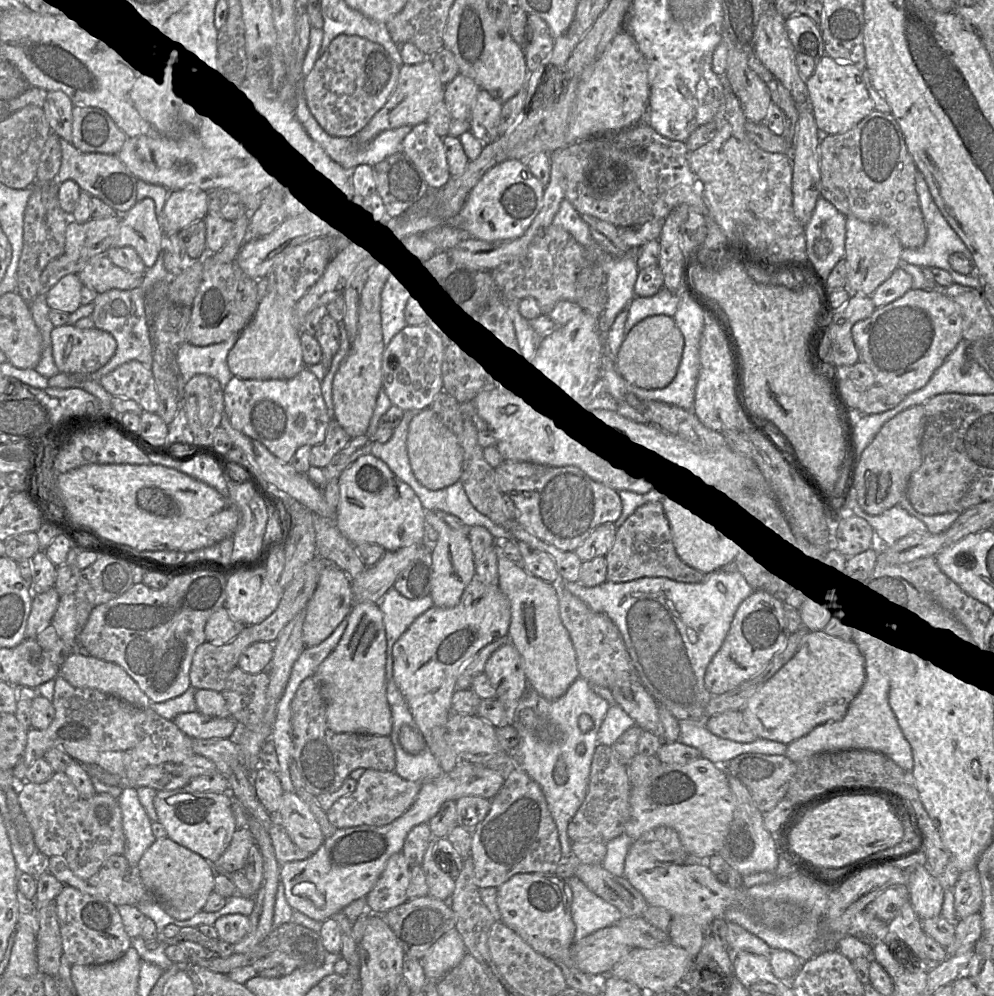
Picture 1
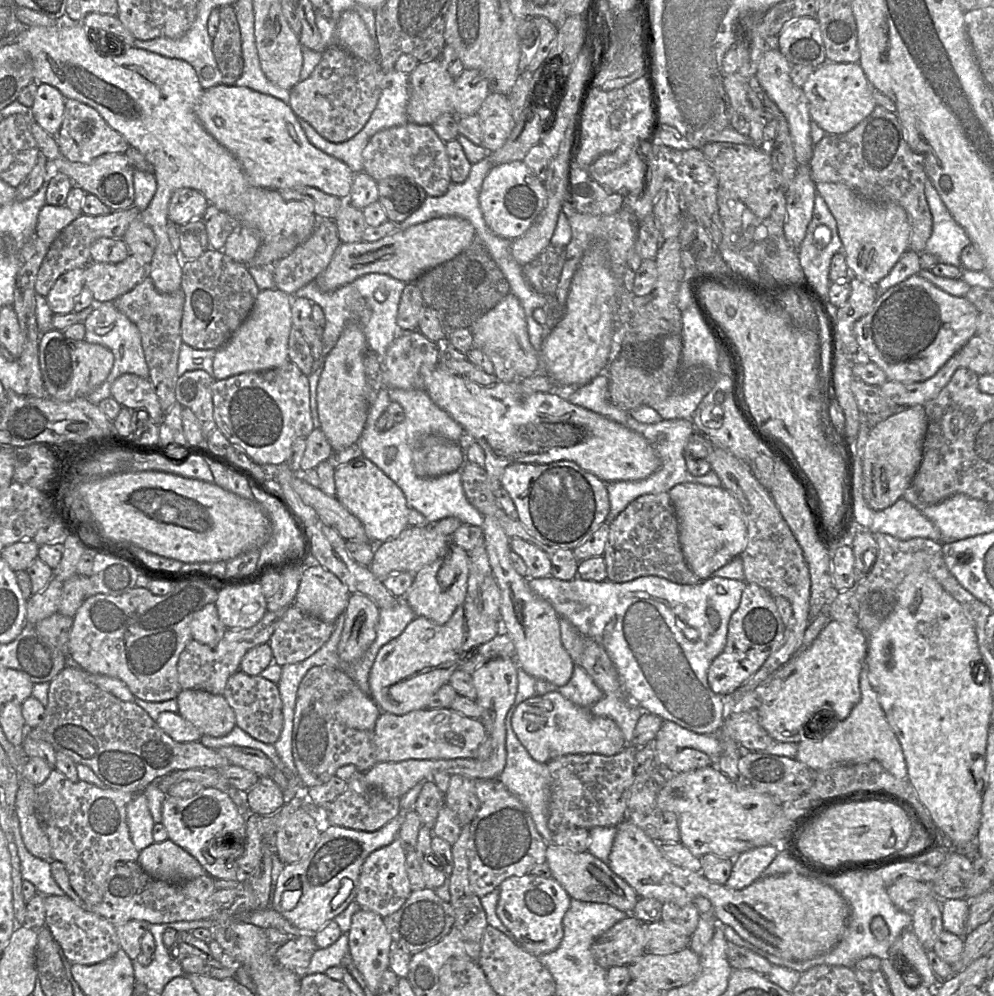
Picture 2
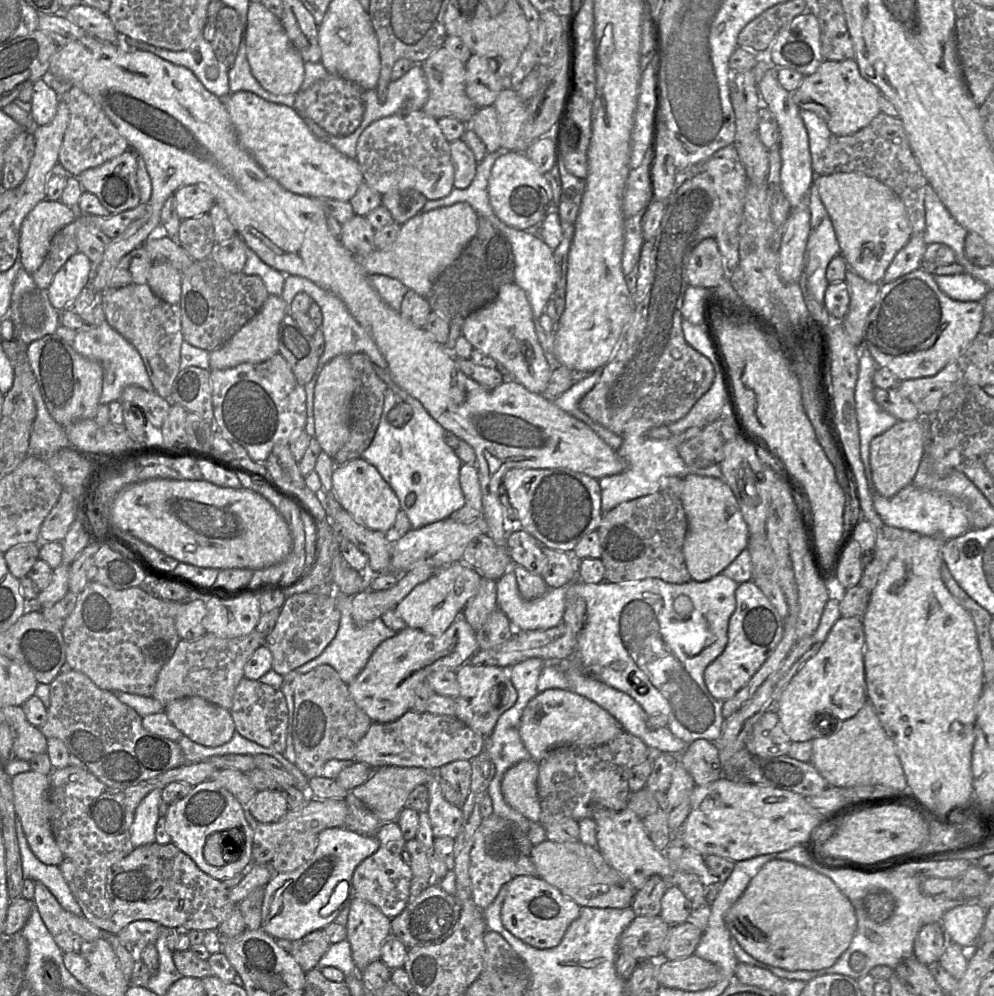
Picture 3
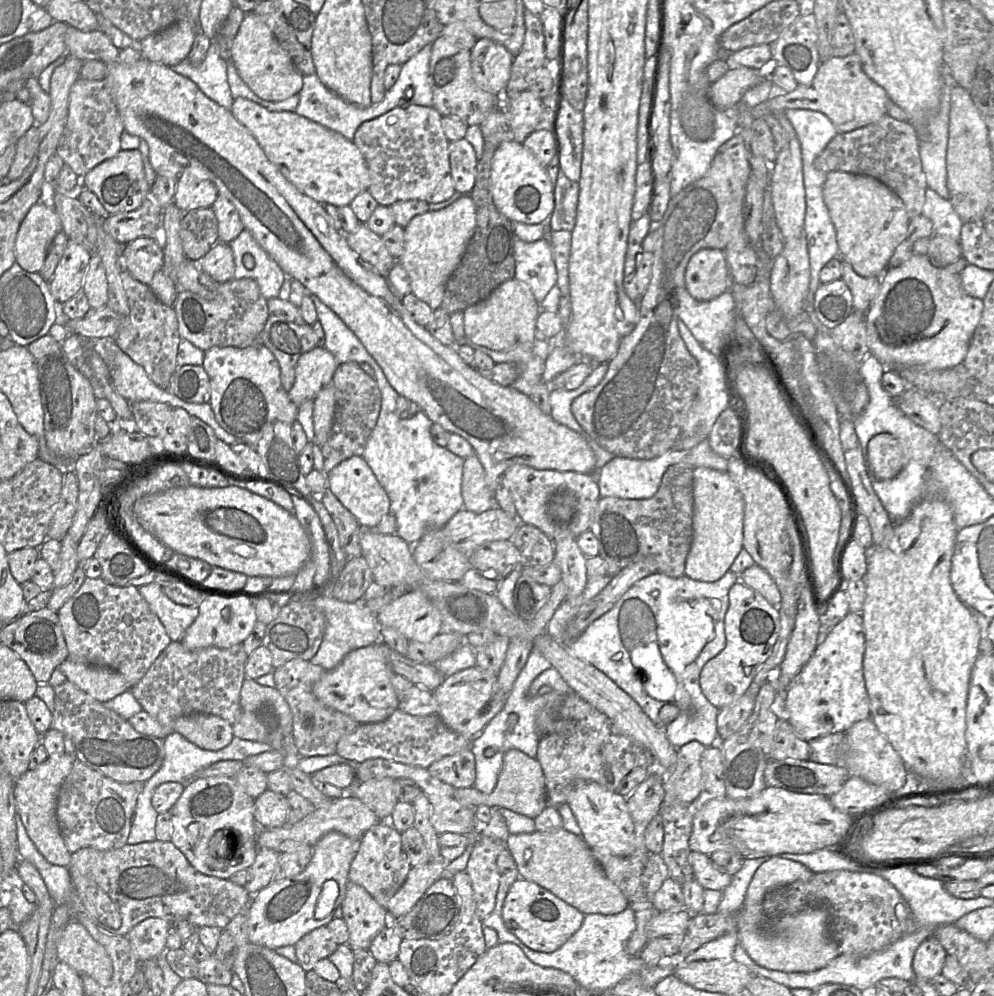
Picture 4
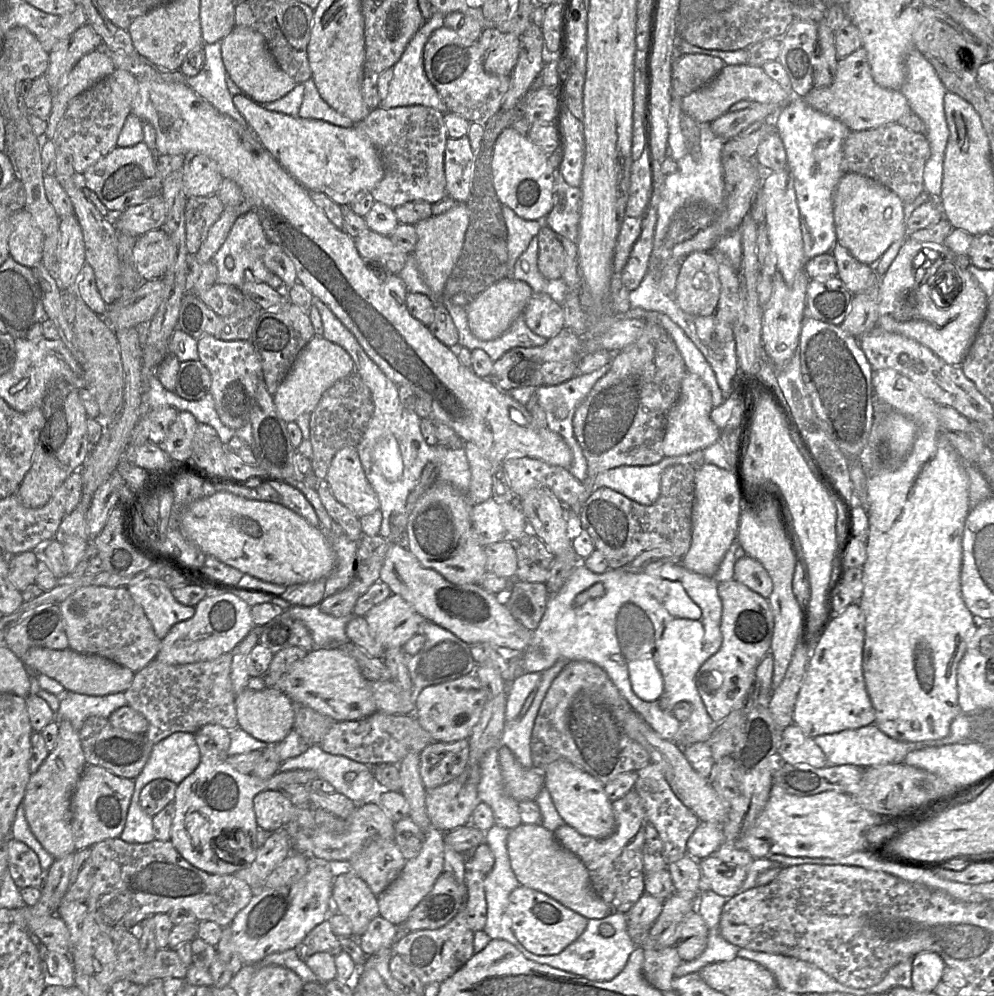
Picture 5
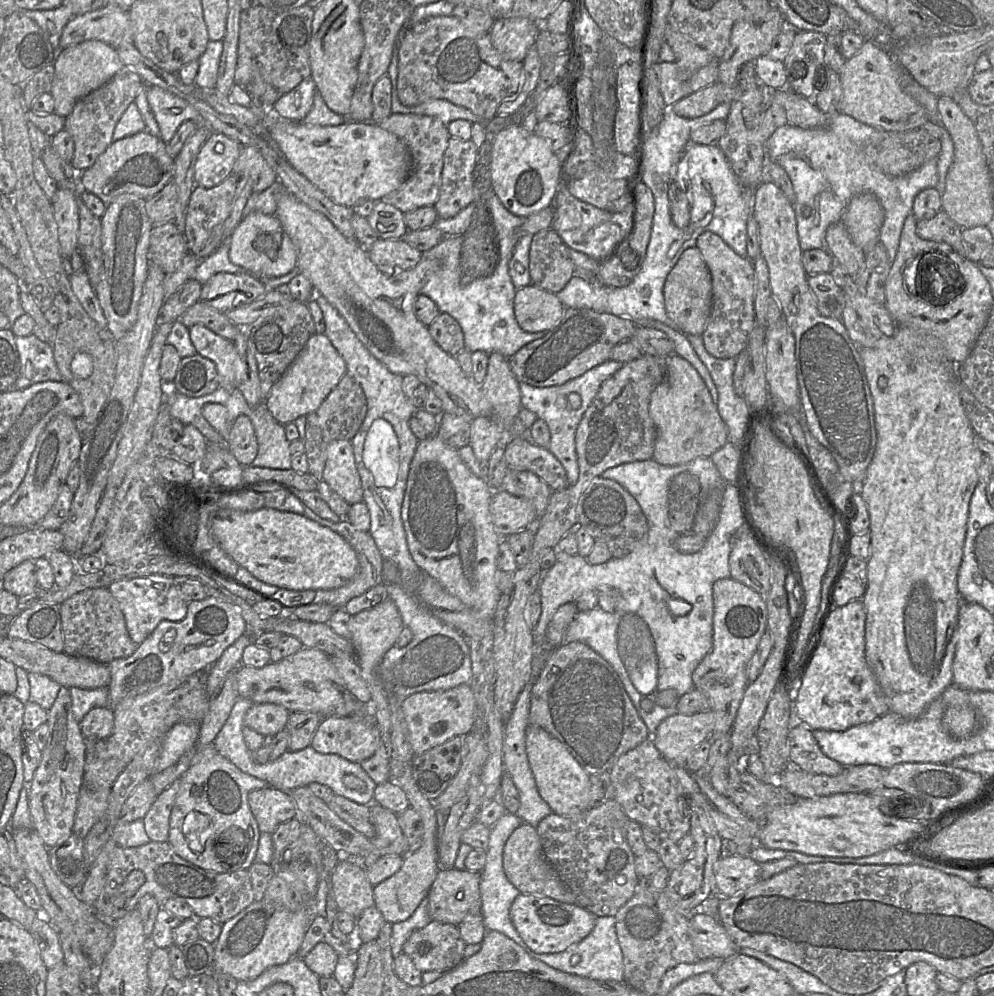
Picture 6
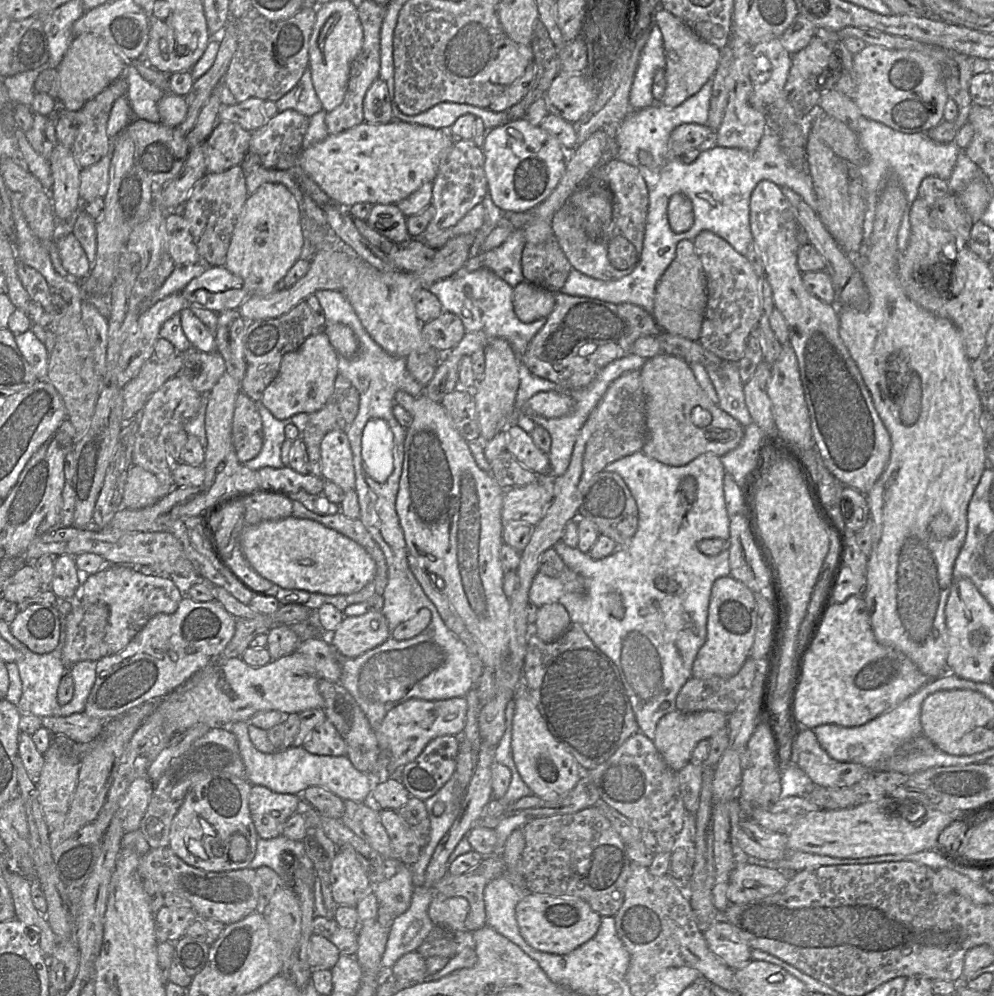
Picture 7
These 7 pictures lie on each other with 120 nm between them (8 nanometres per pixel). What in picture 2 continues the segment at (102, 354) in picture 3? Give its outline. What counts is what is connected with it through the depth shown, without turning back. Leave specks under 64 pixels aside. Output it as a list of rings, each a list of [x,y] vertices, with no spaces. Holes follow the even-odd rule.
[[[104,302],[96,305],[96,308],[84,321],[84,340],[92,344],[100,344],[107,347],[114,355],[114,363],[106,380],[87,399],[99,404],[102,400],[112,397],[111,386],[113,382],[123,374],[131,373],[142,378],[149,379],[149,368],[146,363],[141,343],[141,335],[137,326],[115,306],[114,302]]]

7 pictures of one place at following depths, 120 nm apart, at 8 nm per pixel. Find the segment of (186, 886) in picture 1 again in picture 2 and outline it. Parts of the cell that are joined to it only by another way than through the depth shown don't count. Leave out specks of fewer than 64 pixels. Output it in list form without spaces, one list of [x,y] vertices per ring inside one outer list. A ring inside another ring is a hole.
[[[170,839],[146,847],[139,853],[136,862],[150,876],[172,883],[208,875],[192,855]]]

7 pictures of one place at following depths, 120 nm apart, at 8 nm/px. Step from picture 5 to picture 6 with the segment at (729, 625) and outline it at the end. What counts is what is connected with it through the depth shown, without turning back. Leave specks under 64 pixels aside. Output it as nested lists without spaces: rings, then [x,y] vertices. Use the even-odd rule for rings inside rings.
[[[731,578],[719,579],[713,584],[713,606],[712,648],[695,668],[692,679],[694,687],[704,693],[711,704],[714,727],[710,738],[719,738],[733,728],[748,685],[746,666],[767,629],[767,609],[764,597]]]

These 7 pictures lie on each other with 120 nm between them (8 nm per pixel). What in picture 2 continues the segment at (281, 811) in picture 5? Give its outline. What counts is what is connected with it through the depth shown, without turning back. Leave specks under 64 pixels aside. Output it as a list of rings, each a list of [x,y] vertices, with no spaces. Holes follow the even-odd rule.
[[[260,776],[257,783],[247,792],[250,814],[274,814],[284,806],[286,801],[283,790],[270,776]]]

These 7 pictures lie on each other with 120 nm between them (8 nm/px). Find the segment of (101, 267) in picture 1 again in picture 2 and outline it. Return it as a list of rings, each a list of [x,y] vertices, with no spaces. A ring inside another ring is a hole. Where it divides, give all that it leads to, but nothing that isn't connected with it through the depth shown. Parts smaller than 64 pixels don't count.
[[[130,254],[124,261],[118,263],[90,262],[85,267],[85,286],[92,292],[97,304],[114,302],[140,284],[147,276],[148,266]]]

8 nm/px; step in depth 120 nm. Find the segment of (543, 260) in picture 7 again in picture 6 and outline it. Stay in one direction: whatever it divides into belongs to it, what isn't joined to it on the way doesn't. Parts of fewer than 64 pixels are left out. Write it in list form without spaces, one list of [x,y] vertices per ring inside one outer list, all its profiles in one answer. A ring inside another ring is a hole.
[[[551,227],[533,235],[529,251],[531,284],[557,294],[575,275],[568,246]]]

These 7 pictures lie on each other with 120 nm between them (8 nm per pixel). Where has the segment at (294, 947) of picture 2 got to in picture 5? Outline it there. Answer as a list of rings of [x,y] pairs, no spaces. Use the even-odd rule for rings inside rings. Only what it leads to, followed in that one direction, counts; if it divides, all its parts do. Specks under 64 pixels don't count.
[[[328,920],[313,928],[294,949],[304,962],[315,953],[327,952],[336,956],[343,951],[338,936],[333,933]]]

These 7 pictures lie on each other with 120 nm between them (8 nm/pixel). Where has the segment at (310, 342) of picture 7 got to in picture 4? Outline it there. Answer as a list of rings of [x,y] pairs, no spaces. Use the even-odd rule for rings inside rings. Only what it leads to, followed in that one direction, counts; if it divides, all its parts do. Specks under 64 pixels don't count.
[[[316,346],[303,354],[296,365],[295,382],[288,391],[289,398],[298,406],[306,400],[314,399],[324,386],[331,384],[338,366],[335,357],[325,347]]]

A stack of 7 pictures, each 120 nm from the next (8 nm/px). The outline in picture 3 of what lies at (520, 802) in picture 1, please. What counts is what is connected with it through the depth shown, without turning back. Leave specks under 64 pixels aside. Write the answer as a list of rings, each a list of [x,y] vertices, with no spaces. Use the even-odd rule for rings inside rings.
[[[494,813],[482,819],[474,833],[469,867],[473,900],[478,908],[485,910],[494,901],[500,888],[514,877],[517,860],[530,857],[533,846],[527,833],[515,822]]]

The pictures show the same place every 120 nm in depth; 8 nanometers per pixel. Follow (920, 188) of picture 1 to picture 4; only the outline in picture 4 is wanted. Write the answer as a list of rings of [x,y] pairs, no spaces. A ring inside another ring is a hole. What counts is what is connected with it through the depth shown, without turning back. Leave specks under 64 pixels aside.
[[[927,188],[922,215],[933,223],[934,235],[947,236],[960,242],[964,222],[956,214],[950,200]]]

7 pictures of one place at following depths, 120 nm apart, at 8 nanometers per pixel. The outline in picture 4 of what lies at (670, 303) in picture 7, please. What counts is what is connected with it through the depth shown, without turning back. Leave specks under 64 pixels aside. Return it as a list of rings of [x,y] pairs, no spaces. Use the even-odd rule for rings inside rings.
[[[703,248],[690,258],[685,269],[685,288],[698,301],[711,301],[732,288],[727,259],[722,250]]]

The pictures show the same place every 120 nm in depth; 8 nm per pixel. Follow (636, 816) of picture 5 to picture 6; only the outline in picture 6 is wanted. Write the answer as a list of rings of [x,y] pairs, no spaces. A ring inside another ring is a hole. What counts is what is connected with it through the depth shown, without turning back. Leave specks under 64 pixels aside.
[[[609,800],[572,817],[552,812],[536,826],[546,860],[575,896],[576,905],[595,917],[615,916],[639,883],[635,855],[627,841],[629,821],[620,804]]]

